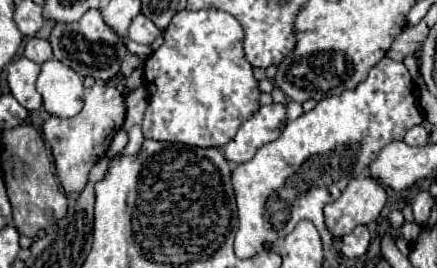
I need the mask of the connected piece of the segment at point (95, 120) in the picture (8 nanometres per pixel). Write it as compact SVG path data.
M92 78L84 80L84 108L82 108L80 114L76 114L74 118L66 118L66 120L62 120L58 116L50 116L46 120L46 124L44 124L44 140L52 148L54 166L56 166L60 184L66 190L66 194L80 194L84 190L92 164L96 164L104 156L104 152L110 146L114 134L122 128L122 122L124 122L124 98L122 98L122 94L116 88L106 86L106 84L98 84Z

